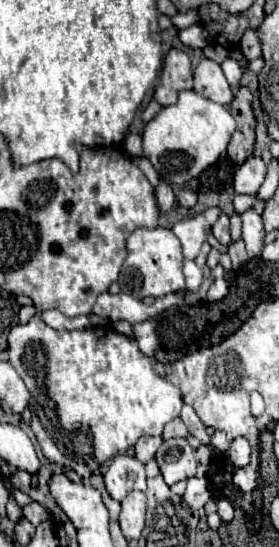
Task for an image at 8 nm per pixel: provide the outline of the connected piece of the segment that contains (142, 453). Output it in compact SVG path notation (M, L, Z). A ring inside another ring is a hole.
M140 437L138 439L138 443L136 443L136 459L140 461L140 463L146 463L146 461L150 461L154 455L156 455L156 451L158 451L158 447L162 445L162 437Z

